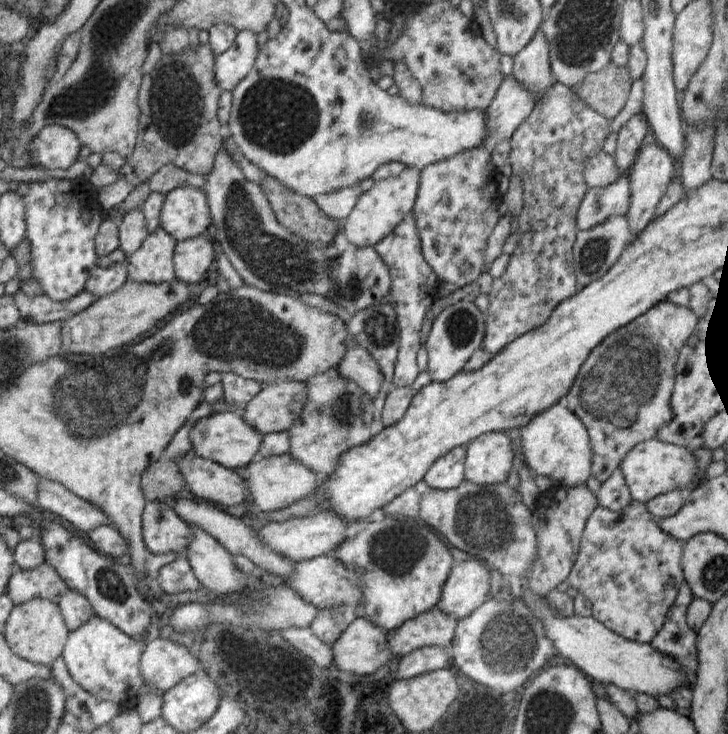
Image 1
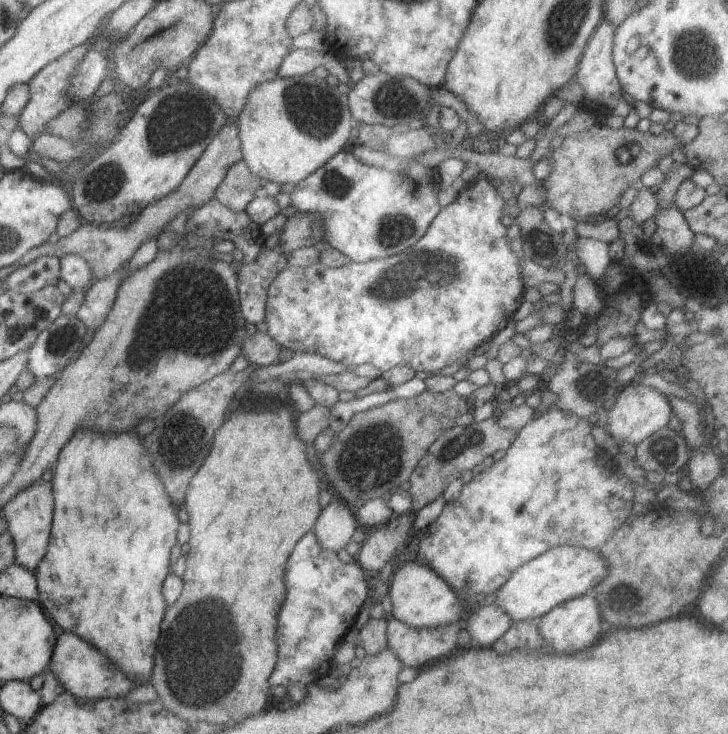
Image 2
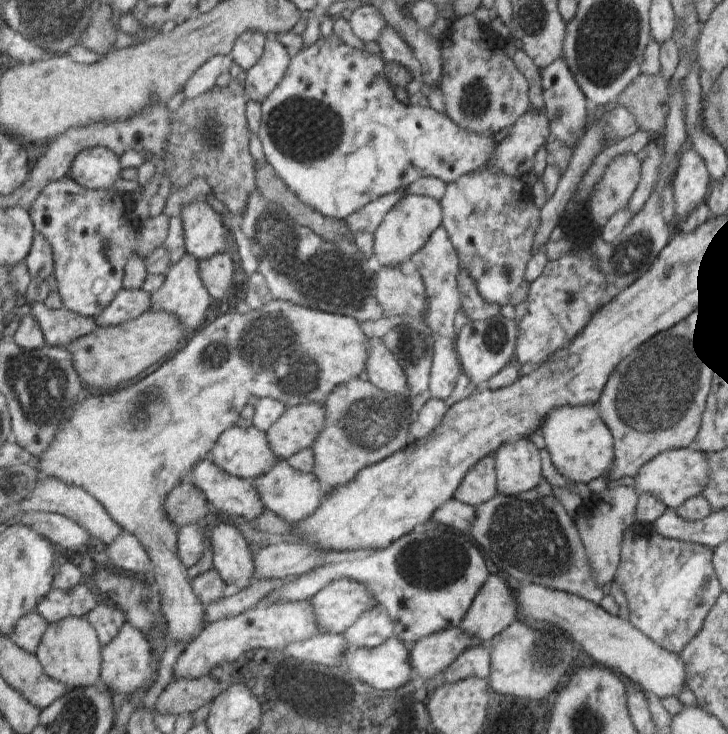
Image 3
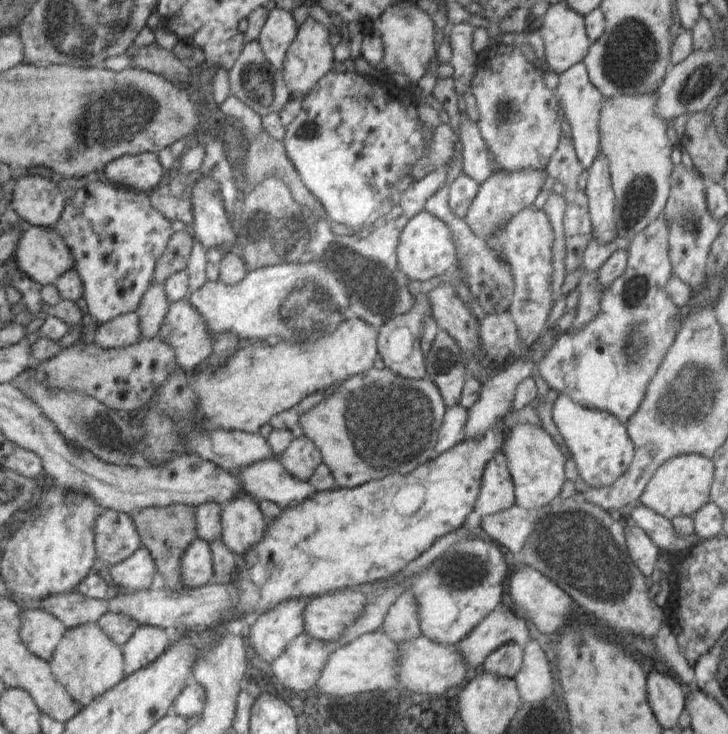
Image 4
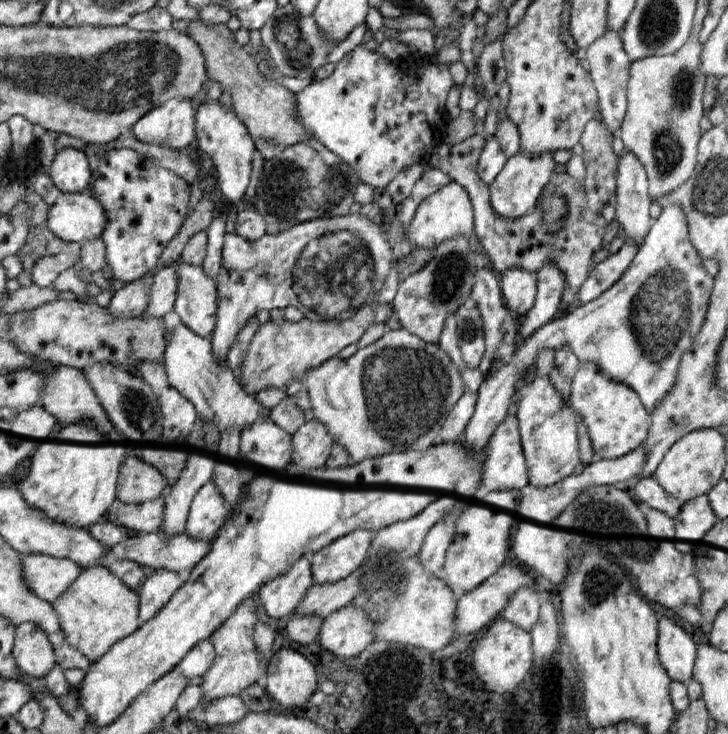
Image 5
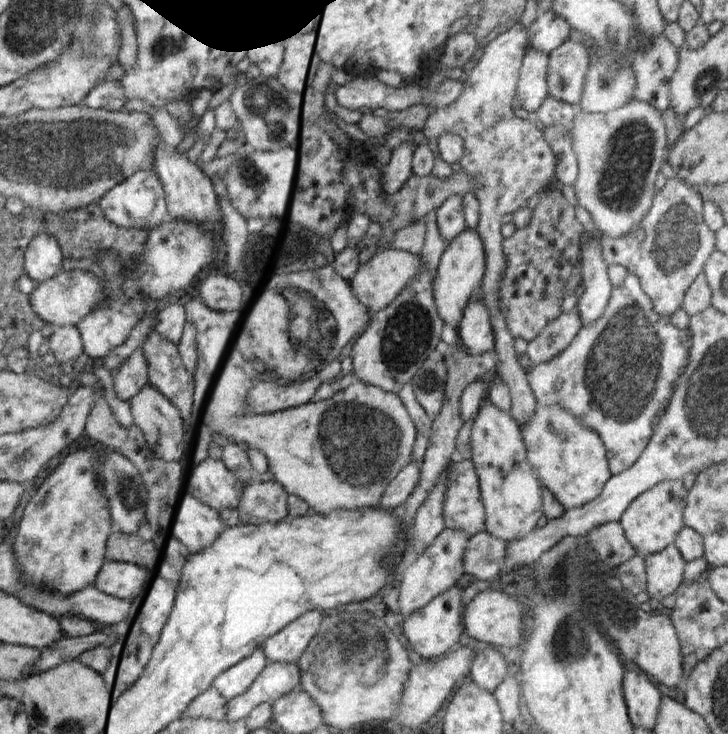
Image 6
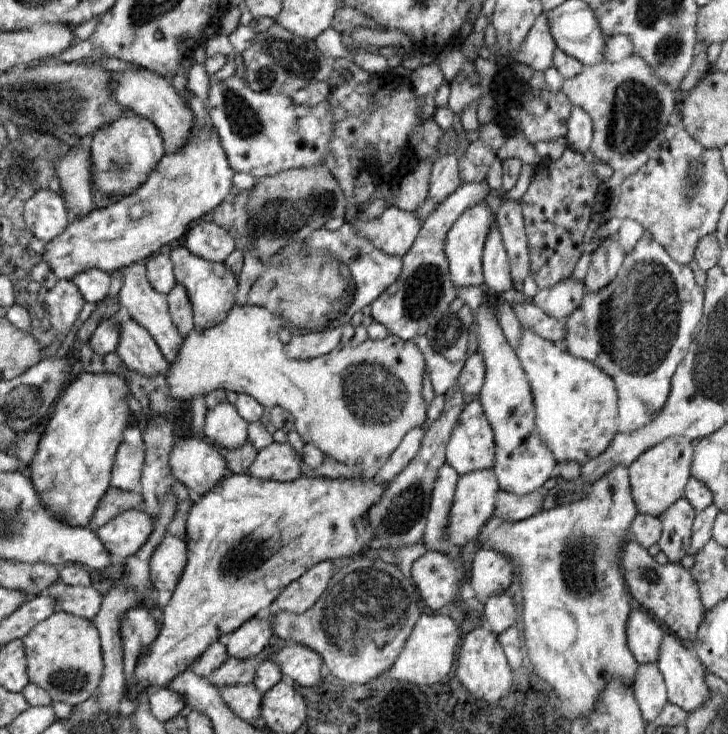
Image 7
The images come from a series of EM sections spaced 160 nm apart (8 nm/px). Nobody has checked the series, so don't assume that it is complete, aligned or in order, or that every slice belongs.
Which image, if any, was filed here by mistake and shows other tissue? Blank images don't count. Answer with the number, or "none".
2

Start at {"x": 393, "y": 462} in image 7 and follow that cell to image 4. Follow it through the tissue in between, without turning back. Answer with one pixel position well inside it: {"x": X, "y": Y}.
{"x": 451, "y": 434}

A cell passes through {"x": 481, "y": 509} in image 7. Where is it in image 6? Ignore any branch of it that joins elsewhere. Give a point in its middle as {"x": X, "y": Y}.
{"x": 438, "y": 569}

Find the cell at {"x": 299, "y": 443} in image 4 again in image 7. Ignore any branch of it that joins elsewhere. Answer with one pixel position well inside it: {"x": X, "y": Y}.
{"x": 279, "y": 462}

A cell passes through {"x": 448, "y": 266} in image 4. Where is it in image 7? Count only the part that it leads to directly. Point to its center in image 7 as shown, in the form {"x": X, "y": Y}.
{"x": 395, "y": 232}

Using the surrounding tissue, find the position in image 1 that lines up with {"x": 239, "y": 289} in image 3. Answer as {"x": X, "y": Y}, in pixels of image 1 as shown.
{"x": 213, "y": 269}

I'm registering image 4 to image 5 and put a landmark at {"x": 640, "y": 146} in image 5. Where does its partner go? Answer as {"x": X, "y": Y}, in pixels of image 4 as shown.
{"x": 618, "y": 174}

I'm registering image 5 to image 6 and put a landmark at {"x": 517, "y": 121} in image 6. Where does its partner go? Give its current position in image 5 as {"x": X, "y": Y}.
{"x": 570, "y": 59}

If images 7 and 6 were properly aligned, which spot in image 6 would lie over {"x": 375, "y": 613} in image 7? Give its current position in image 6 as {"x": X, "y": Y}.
{"x": 365, "y": 658}

